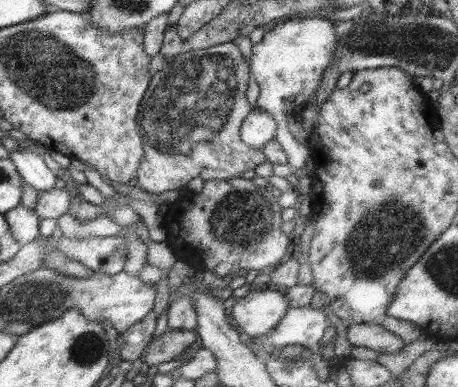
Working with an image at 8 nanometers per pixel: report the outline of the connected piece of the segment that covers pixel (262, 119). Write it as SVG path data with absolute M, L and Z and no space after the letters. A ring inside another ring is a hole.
M252 108L242 121L239 131L242 144L260 152L262 146L266 146L274 138L276 122L266 112Z

